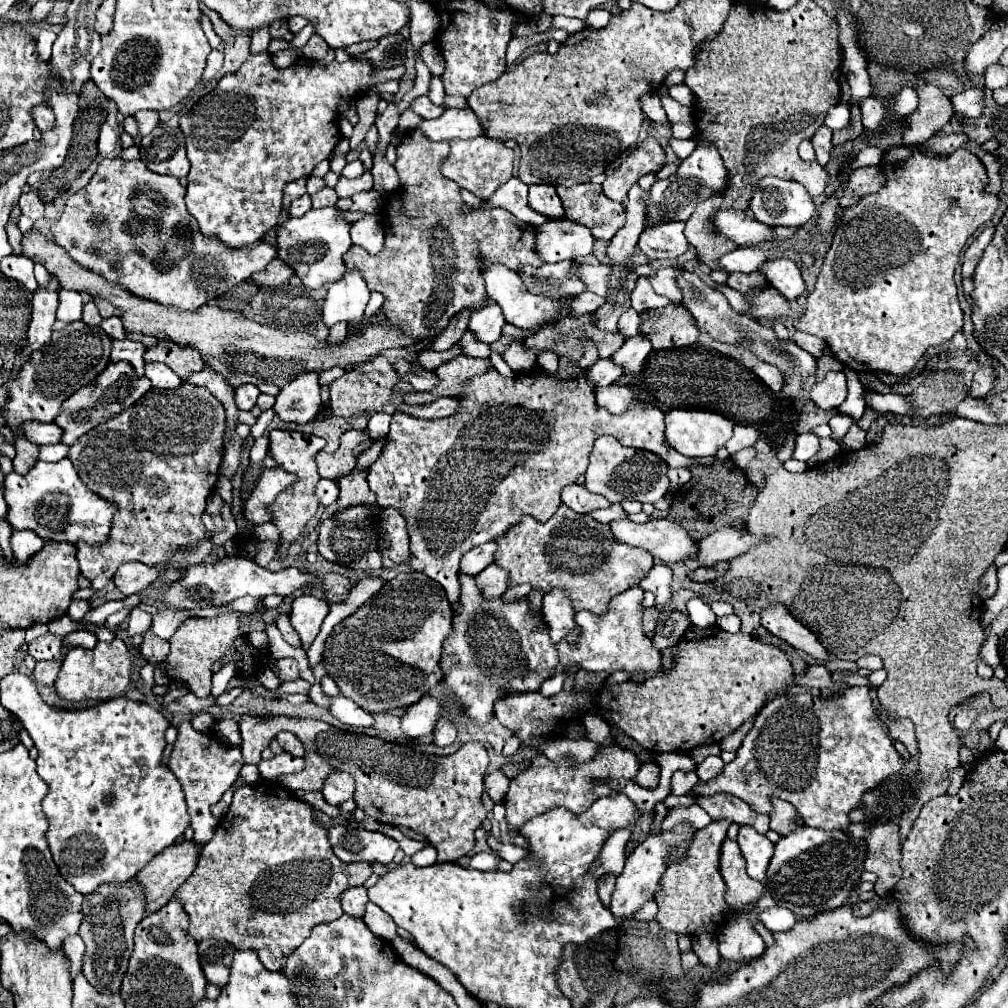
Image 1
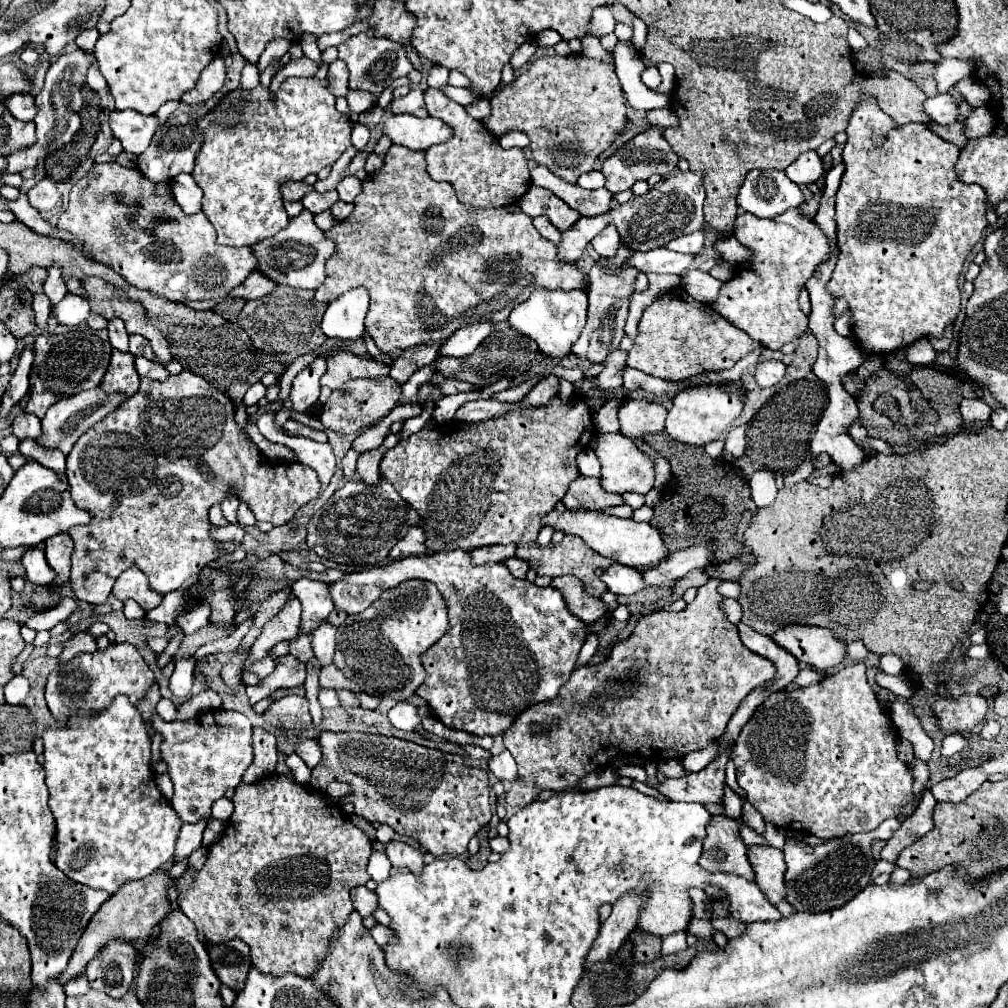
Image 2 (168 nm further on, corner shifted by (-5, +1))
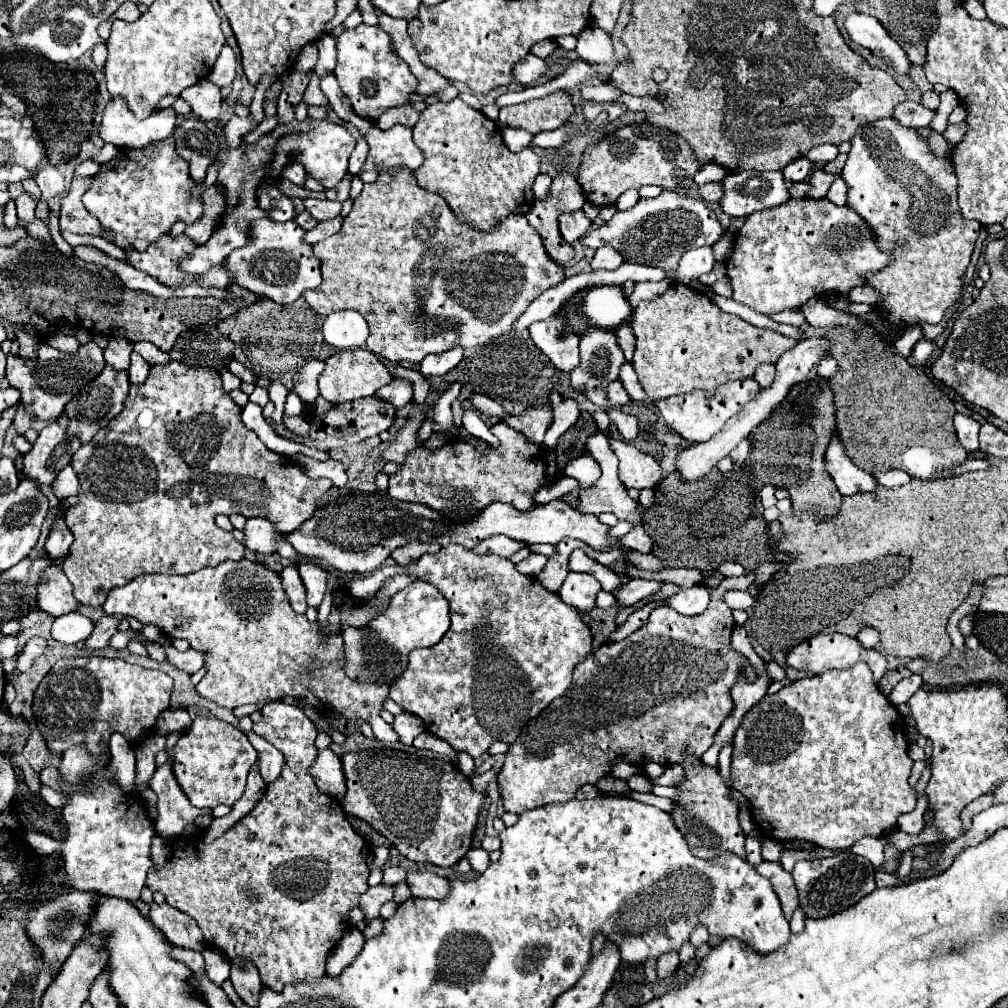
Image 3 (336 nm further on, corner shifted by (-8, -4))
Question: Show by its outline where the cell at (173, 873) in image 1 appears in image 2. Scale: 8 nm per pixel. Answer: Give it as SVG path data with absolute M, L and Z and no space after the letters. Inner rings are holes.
M164 869L154 871L152 875L138 879L138 881L128 881L126 885L122 885L108 901L106 905L102 905L98 909L98 913L90 919L90 925L86 927L82 939L78 941L74 955L66 967L66 971L58 977L60 983L66 983L68 979L76 977L78 973L82 973L88 965L90 959L94 959L98 955L98 951L114 937L122 937L126 941L136 941L136 943L144 943L152 929L170 913L170 899L168 899L168 887L172 885L172 875Z

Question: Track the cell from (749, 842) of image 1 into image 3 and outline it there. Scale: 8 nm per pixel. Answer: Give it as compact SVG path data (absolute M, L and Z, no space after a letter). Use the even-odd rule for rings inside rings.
M761 862L757 868L755 868L761 876L769 878L775 894L779 896L779 902L781 902L781 908L783 908L783 914L787 920L791 920L791 914L793 910L799 906L799 900L797 900L797 888L795 888L795 882L791 878L789 872L783 870L781 864L775 864L775 862Z

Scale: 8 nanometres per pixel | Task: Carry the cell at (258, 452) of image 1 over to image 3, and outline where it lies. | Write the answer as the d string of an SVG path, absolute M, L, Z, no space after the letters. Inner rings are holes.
M289 390L287 400L285 400L285 414L287 416L299 416L303 412L303 402L297 398L297 394L293 394L293 390Z

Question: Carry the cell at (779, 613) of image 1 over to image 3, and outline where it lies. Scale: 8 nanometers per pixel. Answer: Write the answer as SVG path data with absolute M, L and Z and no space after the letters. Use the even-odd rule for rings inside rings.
M819 634L819 636L813 636L805 642L801 642L799 646L795 646L789 656L787 656L787 664L797 668L797 670L805 670L809 674L823 674L827 670L833 670L833 668L851 668L853 664L857 662L865 662L871 672L873 672L873 678L875 682L879 682L885 674L885 654L881 654L879 650L869 650L869 648L863 648L861 642L857 638L851 638L851 636L845 636L845 634Z

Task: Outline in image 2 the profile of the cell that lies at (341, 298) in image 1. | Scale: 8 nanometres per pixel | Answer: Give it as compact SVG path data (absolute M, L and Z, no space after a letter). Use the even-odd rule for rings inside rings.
M350 289L342 293L336 301L328 303L322 317L322 331L326 337L338 339L360 339L364 333L364 317L368 313L368 293L366 289Z

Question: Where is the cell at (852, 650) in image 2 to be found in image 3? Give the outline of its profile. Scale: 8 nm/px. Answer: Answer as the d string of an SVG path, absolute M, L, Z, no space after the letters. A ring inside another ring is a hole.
M863 626L863 630L857 634L857 640L865 646L865 648L877 648L879 646L879 632L875 628Z

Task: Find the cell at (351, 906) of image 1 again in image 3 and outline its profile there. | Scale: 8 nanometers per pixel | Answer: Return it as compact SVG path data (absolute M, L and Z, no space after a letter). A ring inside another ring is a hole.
M377 884L373 888L369 888L361 898L359 898L359 906L365 912L365 920L373 920L379 916L379 908L389 902L393 898L393 886L385 886L385 884Z

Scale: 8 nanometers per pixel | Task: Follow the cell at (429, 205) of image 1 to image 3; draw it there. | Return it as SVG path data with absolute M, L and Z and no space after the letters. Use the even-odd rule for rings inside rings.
M409 170L397 176L385 172L377 176L377 182L365 184L339 234L317 242L313 254L321 260L323 282L317 290L303 294L305 302L319 316L327 316L337 308L361 312L369 324L369 352L391 362L407 360L415 364L427 354L443 354L455 346L471 348L507 334L515 318L539 294L563 280L563 268L547 256L539 234L529 226L525 216L513 214L497 230L479 234L459 224L443 198L419 188Z

